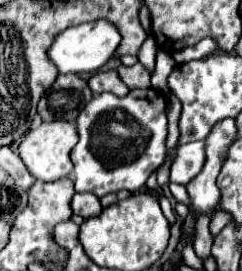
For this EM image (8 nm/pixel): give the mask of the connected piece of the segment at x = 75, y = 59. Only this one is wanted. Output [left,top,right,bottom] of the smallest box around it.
[48,20,120,74]

